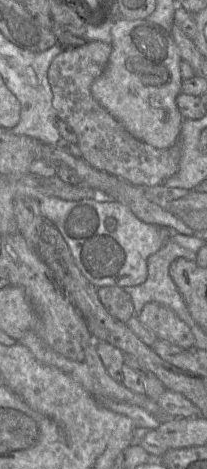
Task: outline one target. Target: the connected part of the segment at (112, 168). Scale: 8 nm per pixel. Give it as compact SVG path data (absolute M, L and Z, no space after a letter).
M90 41L73 50L61 50L48 69L53 108L58 119L73 129L82 158L93 168L135 186L162 185L179 170L179 139L170 148L158 149L134 138L91 94L91 85L102 75L111 51L111 44L101 41Z

